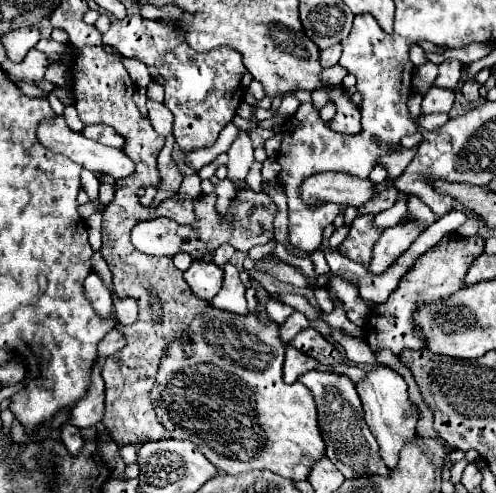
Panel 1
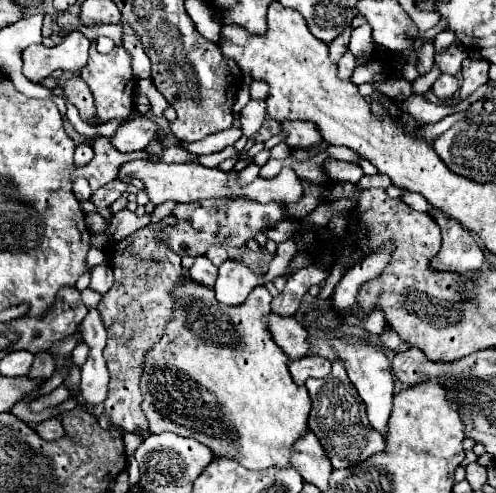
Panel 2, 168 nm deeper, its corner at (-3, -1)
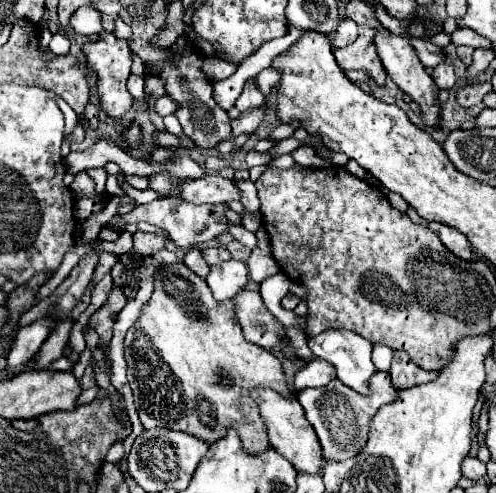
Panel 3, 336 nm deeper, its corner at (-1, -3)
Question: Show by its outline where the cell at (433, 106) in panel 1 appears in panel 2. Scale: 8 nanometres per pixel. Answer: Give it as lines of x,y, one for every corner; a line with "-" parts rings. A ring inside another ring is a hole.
440,74
440,78
434,82
432,92
442,100
448,96
454,96
458,90
458,78
456,76
448,76
448,74

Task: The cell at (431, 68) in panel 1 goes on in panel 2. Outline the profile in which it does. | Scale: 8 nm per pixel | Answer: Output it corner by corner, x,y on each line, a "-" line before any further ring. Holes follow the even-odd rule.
430,38
428,42
424,42
422,46
420,46
420,50
418,50
418,58
420,58
420,66
418,66
418,72
420,72
420,76
424,76
424,74
428,74
430,72
430,68
434,66
434,38

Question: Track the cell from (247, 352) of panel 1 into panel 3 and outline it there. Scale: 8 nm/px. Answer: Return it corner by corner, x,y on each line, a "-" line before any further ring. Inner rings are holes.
182,262
162,266
158,270
152,298
144,306
138,322
126,334
124,350
128,362
128,382
134,392
140,422
146,430
170,428
196,436
208,444
222,440
228,430
236,430
244,452
262,454
272,448
268,430
262,422
258,404
250,396
250,390
264,386
284,398
294,396
284,378
282,364
270,350
264,350
262,346
256,346
244,338
234,302
214,300
206,280
190,272

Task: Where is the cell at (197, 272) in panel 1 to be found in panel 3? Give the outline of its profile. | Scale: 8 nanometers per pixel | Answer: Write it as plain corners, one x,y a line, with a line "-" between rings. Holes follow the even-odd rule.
192,248
192,250
182,258
182,262
184,262
194,274
198,274
200,278
206,278
208,272
210,272
210,266
204,262
204,258
200,256
200,250
198,250
198,248

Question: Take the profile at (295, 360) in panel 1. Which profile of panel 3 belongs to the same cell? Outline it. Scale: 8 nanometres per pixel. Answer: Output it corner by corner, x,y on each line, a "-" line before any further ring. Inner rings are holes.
310,360
304,368
300,368
294,376
294,386
296,392
302,388
316,388
316,386
324,386
328,384
332,378
336,378
336,370
332,368
332,364
328,364
326,360

